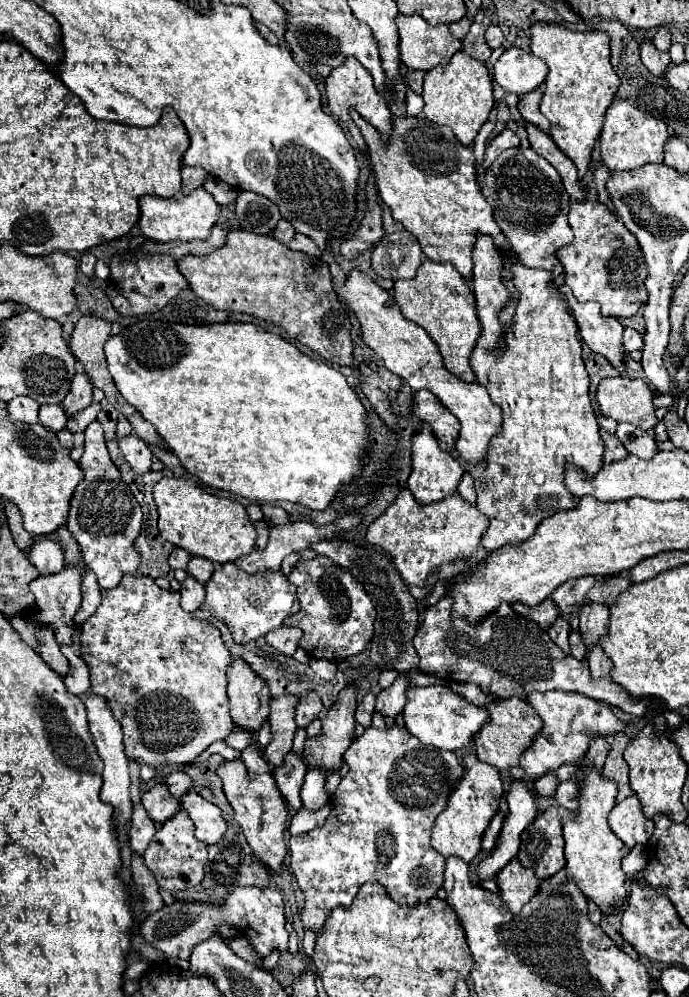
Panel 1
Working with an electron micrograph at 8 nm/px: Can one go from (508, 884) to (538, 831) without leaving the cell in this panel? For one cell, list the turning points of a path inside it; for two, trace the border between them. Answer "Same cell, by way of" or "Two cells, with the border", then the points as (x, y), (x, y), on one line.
Two cells, with the border (517, 857), (519, 859), (519, 862), (525, 868), (533, 868), (535, 874), (541, 880)

